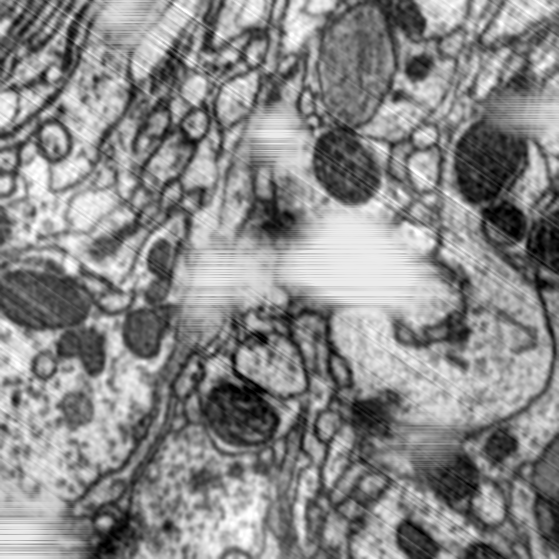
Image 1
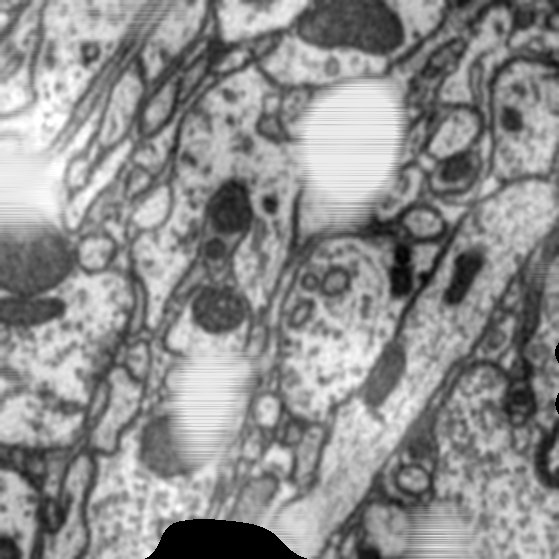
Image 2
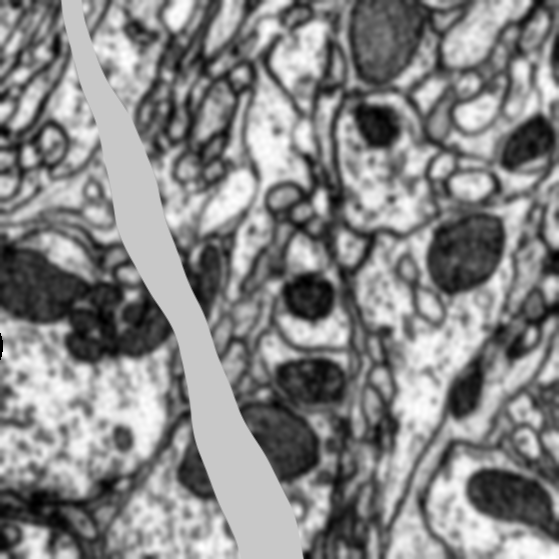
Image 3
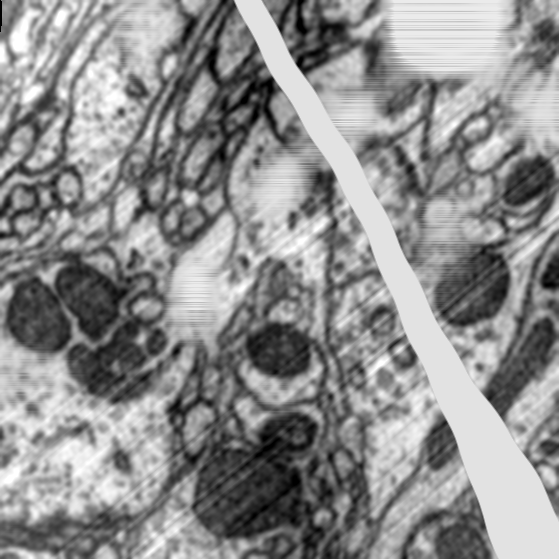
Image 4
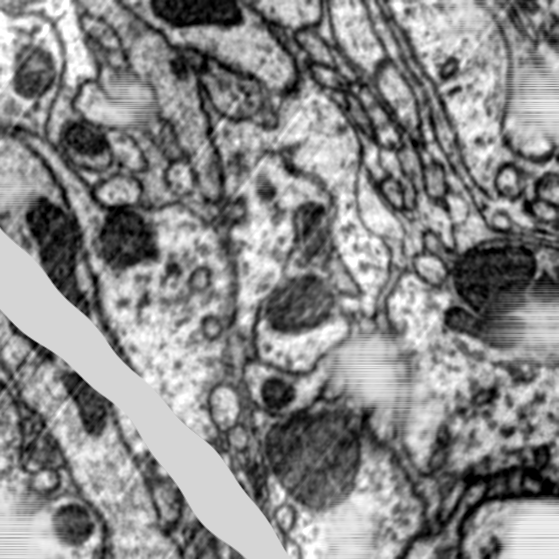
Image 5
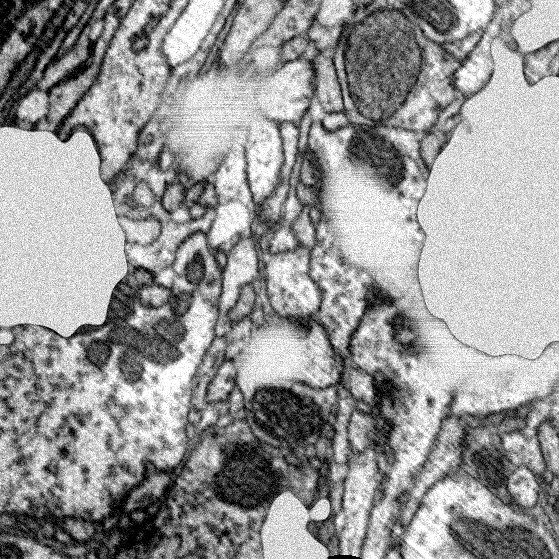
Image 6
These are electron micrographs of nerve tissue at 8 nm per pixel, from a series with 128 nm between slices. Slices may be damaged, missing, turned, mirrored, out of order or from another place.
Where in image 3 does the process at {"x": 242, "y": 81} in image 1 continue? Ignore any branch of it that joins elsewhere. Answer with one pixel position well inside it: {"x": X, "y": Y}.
{"x": 299, "y": 69}

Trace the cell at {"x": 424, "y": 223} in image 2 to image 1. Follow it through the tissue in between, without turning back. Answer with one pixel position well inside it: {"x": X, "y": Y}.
{"x": 413, "y": 241}

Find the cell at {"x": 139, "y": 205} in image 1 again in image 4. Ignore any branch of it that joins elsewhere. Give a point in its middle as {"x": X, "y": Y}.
{"x": 171, "y": 222}

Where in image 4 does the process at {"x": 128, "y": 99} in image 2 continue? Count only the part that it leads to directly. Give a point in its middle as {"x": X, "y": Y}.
{"x": 202, "y": 95}

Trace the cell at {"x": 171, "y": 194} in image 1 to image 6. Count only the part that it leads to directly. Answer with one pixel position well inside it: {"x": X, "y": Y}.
{"x": 208, "y": 200}

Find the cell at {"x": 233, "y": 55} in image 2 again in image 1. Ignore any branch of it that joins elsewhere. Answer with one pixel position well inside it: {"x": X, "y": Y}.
{"x": 196, "y": 126}

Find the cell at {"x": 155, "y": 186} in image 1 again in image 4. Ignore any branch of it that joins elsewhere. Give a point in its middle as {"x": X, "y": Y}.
{"x": 211, "y": 143}

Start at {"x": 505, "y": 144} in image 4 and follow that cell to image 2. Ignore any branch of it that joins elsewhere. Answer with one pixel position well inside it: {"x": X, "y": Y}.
{"x": 454, "y": 135}

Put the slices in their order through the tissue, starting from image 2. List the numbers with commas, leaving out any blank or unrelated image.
2, 5, 4, 3, 6, 1

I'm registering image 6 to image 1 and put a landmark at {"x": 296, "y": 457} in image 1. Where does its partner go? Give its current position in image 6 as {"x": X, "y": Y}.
{"x": 335, "y": 448}

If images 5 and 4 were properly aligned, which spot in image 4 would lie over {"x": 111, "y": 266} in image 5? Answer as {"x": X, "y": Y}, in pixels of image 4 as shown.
{"x": 495, "y": 302}

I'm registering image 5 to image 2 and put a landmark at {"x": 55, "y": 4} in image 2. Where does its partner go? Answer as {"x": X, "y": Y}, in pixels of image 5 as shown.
{"x": 493, "y": 30}

